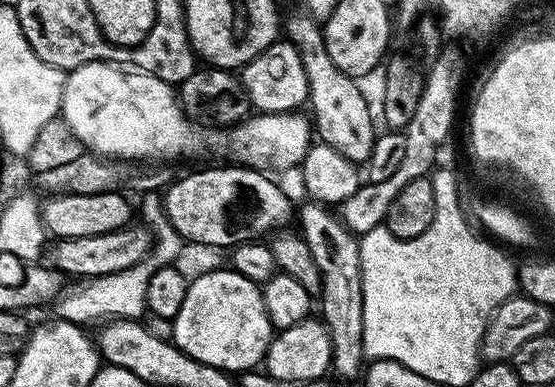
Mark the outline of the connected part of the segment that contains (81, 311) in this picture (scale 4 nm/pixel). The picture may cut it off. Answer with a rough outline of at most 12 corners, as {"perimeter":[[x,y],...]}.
{"perimeter":[[157,193],[141,199],[150,254],[63,289],[57,317],[141,319],[148,280],[184,247]]}

